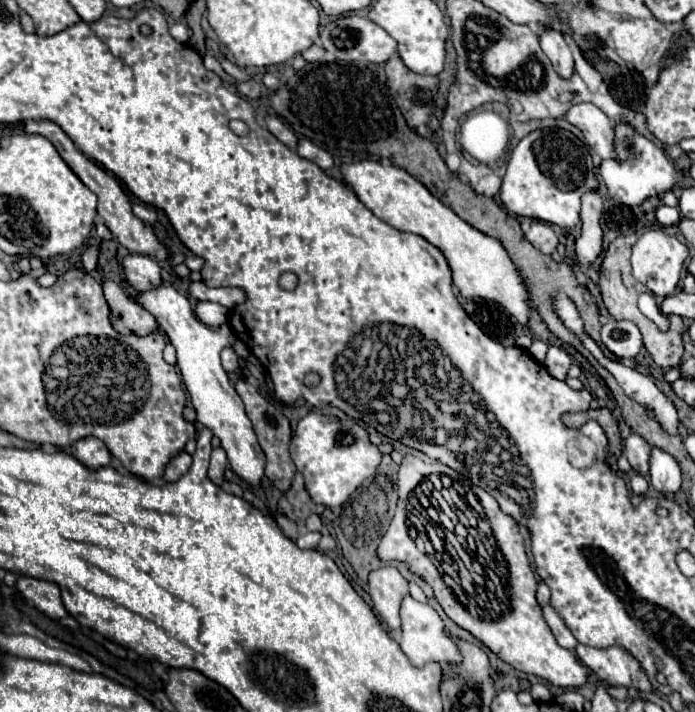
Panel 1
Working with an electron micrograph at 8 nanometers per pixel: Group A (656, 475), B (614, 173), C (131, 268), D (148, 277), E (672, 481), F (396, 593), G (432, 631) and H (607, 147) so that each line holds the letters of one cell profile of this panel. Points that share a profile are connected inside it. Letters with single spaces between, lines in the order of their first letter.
A E
B
C D
F
G
H

